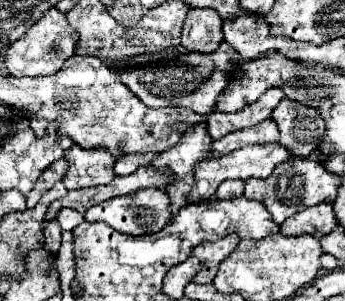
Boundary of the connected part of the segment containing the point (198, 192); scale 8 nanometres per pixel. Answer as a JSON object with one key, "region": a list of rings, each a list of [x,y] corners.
{"region":[[[270,143],[270,145],[254,145],[254,147],[242,147],[226,157],[220,157],[220,159],[214,159],[212,155],[208,159],[204,159],[202,163],[198,163],[194,167],[194,185],[190,189],[190,193],[186,195],[186,199],[190,203],[194,201],[208,201],[214,197],[216,193],[216,187],[226,181],[226,179],[250,179],[250,177],[256,177],[256,179],[266,179],[272,169],[286,161],[286,159],[292,159],[292,155],[280,145],[280,143]]]}

